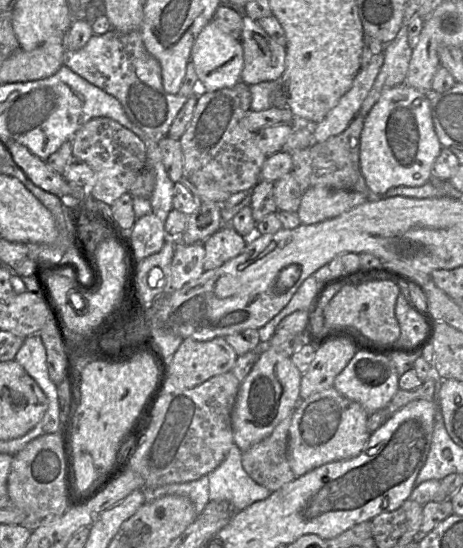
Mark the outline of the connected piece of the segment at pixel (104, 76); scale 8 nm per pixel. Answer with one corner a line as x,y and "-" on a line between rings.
109,28
103,34
93,33
81,49
65,50
63,65
114,96
129,120
157,142
168,135
175,117
188,100
186,96
164,90
161,65
146,50
139,30
120,32

